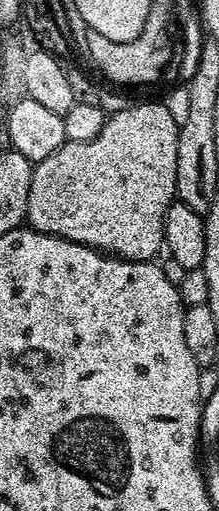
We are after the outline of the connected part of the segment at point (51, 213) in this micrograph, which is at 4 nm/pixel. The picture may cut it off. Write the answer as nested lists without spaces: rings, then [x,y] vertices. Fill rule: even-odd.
[[[164,103],[133,104],[105,121],[103,130],[87,142],[66,140],[51,158],[36,161],[25,215],[28,227],[48,236],[79,242],[118,260],[152,261],[165,243],[165,215],[177,194],[175,158],[178,126]]]

